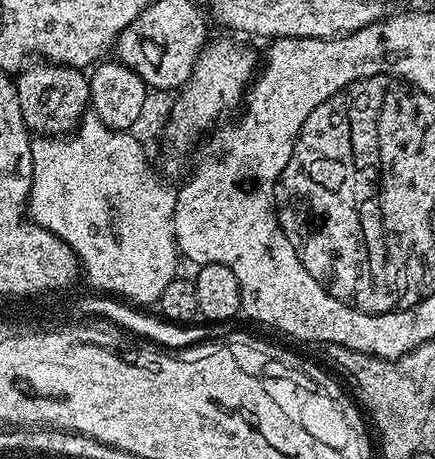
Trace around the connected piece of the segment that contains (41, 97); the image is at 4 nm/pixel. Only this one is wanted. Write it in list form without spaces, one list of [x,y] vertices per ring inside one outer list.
[[[41,63],[27,64],[17,74],[16,84],[20,99],[20,115],[26,128],[34,135],[60,137],[69,135],[90,109],[90,79],[83,70],[70,65]]]

